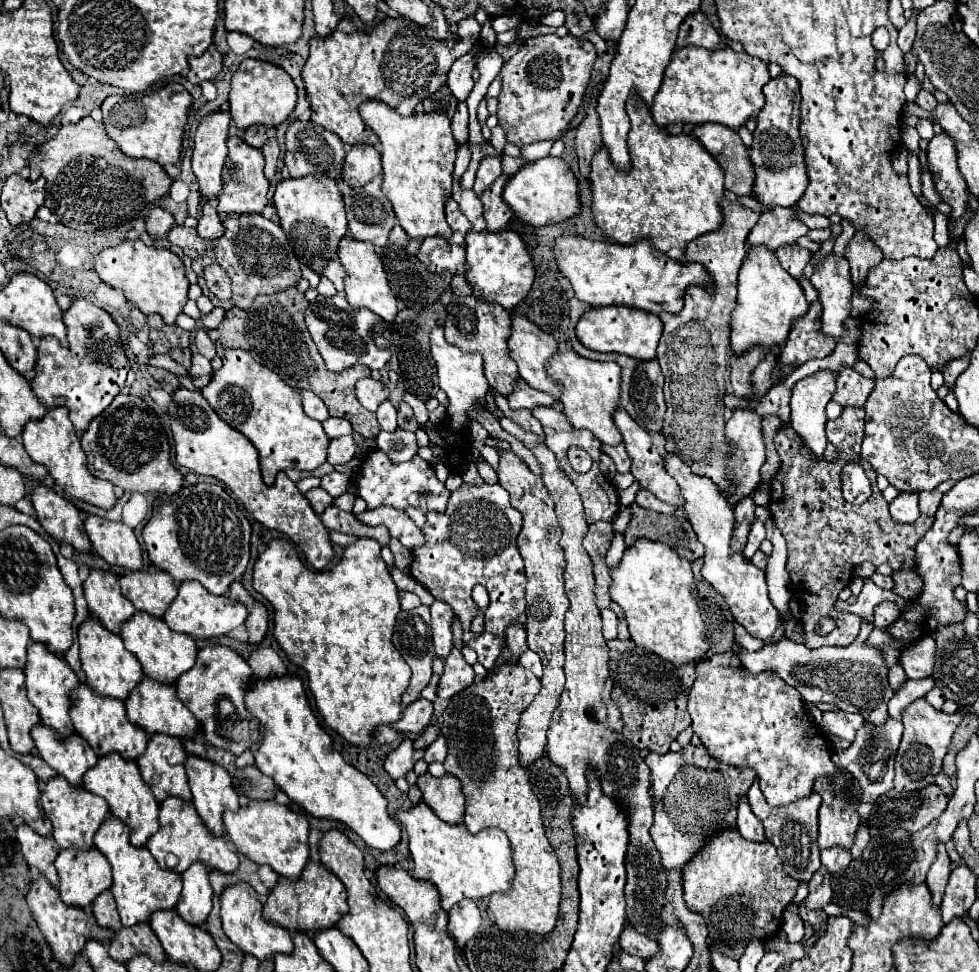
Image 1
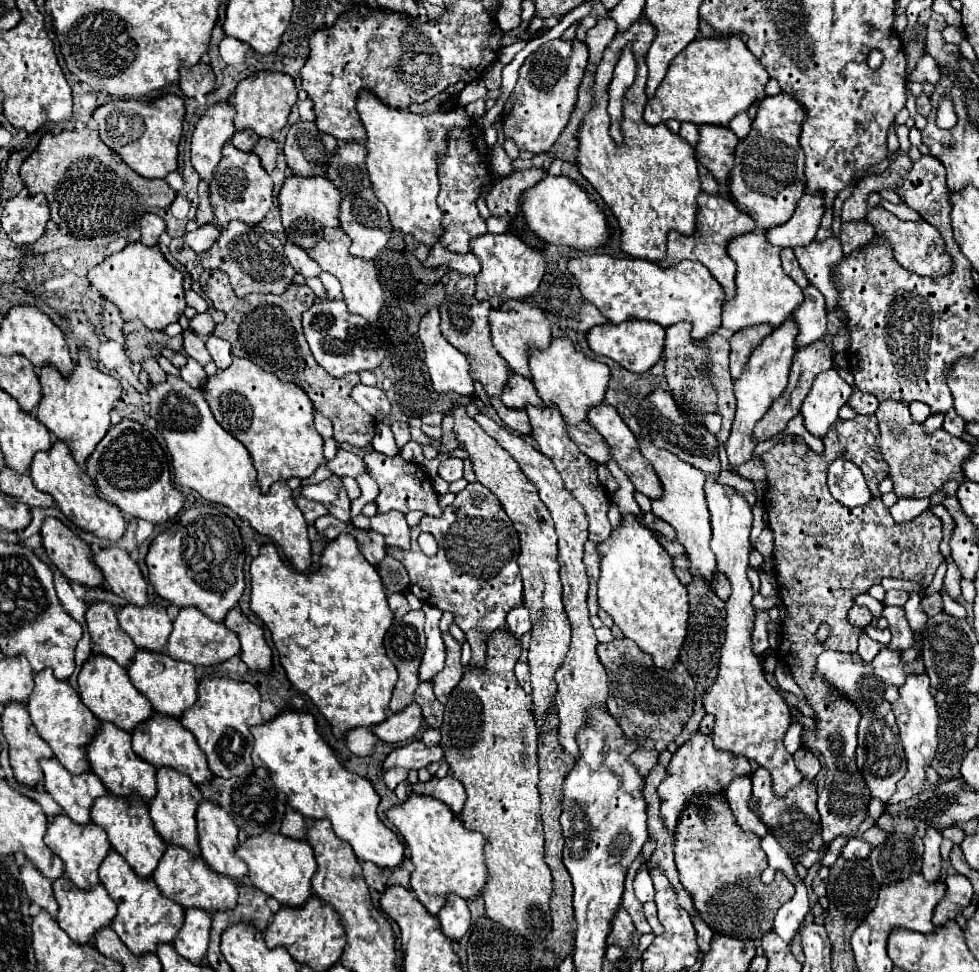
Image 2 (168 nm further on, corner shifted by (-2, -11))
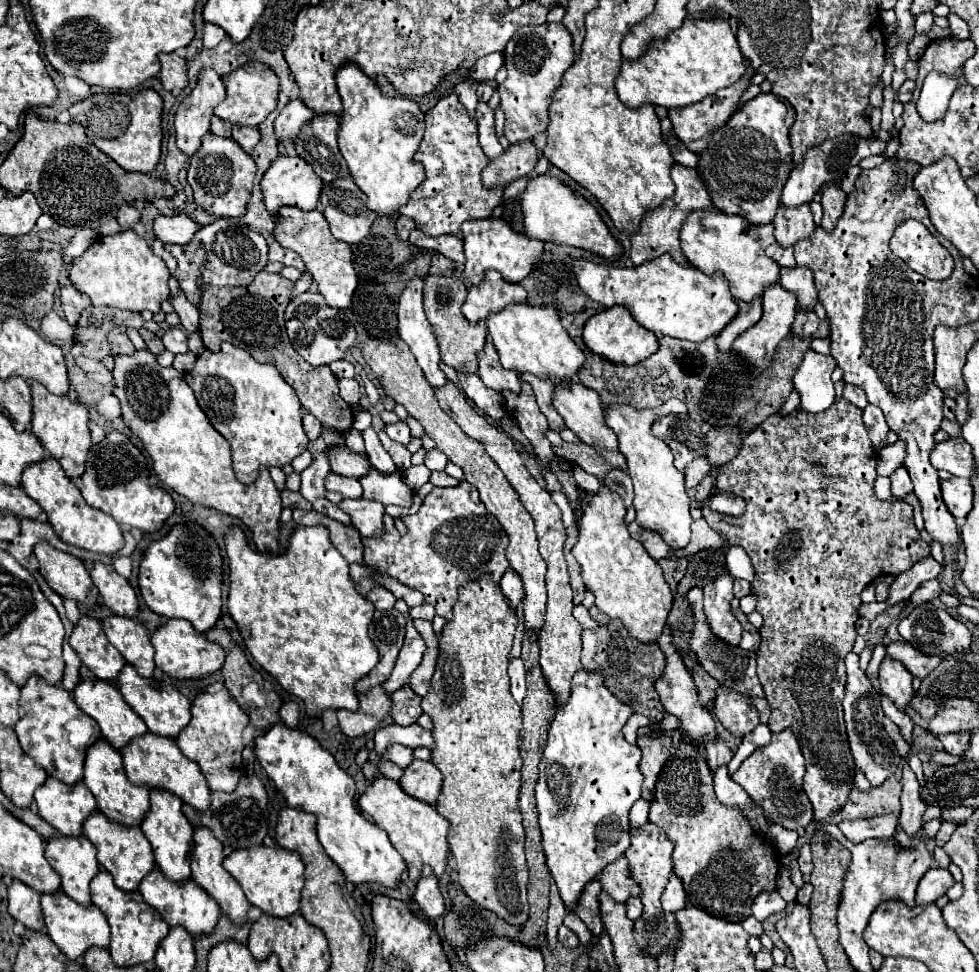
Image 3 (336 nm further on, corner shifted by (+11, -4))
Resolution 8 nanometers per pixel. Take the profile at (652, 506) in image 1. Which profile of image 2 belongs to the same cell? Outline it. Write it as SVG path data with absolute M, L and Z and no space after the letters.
M647 512L645 516L643 516L643 526L647 526L649 530L653 530L653 532L661 532L661 534L665 534L665 538L667 540L675 540L675 530L671 528L671 524L667 524L667 522L663 522L661 518L657 518L653 512Z

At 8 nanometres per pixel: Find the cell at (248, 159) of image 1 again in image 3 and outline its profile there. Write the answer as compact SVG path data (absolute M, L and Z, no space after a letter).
M206 133L200 149L188 161L188 183L194 191L194 201L216 217L240 217L246 213L246 203L252 193L256 173L254 159L234 141Z

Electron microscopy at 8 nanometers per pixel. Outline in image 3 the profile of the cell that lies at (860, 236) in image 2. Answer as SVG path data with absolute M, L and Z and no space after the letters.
M824 185L820 189L822 193L822 209L824 209L824 217L822 217L822 227L826 231L832 231L832 227L836 227L836 221L842 215L844 203L846 203L846 193L838 187L838 185Z

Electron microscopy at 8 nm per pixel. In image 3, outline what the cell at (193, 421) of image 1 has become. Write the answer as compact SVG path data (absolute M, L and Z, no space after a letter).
M136 349L132 355L116 355L112 375L112 393L120 401L122 421L152 457L158 479L192 503L238 517L250 529L258 551L276 555L280 551L278 519L282 503L268 467L260 469L260 477L254 483L240 483L232 471L228 441L210 425L208 417L198 407L194 391L184 381L184 375L172 367L160 367L148 349Z

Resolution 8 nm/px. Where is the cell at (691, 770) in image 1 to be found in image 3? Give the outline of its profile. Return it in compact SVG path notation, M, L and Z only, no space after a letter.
M668 625L664 627L664 631L662 631L662 635L660 635L660 639L658 639L656 643L660 645L660 649L662 649L664 655L666 655L666 667L664 667L664 673L656 679L654 687L656 687L658 695L660 695L660 703L664 705L664 709L680 719L680 723L682 723L682 729L680 729L680 731L682 731L682 739L684 739L684 741L686 741L686 739L698 741L698 739L702 739L704 735L716 735L714 719L712 719L710 711L698 701L698 687L696 687L696 683L694 683L690 671L686 669L684 661L680 659L680 653L676 651L676 647L674 647L674 643L672 643L672 631L670 631Z

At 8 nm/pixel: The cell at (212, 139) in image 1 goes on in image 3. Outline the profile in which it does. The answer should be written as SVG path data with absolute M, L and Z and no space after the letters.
M204 67L198 73L198 83L192 93L178 105L174 115L174 131L176 145L186 155L192 155L200 147L200 139L210 133L210 117L214 115L214 107L226 97L222 77Z

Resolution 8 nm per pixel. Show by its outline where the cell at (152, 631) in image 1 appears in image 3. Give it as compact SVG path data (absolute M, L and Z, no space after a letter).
M124 665L124 669L118 675L120 681L120 693L124 695L126 703L132 707L132 711L148 725L148 731L154 735L164 735L168 739L176 739L178 733L188 725L190 721L190 701L172 685L160 685L154 679L140 679L136 675L134 667Z

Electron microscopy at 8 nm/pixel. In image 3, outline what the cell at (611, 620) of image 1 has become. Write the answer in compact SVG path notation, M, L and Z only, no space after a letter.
M584 605L574 607L574 617L576 617L576 621L578 621L584 629L588 629L588 627L594 627L594 625L596 625L596 619L590 615L590 611L588 611Z

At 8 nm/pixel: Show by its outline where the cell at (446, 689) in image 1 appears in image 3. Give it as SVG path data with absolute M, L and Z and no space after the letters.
M414 619L414 627L416 631L420 633L420 637L424 639L426 643L426 651L424 651L424 657L422 657L422 663L412 671L410 675L410 689L416 693L416 695L424 695L428 693L430 689L430 679L434 675L434 667L436 667L436 659L438 659L438 637L436 633L432 631L432 623L430 621L424 621L424 619Z

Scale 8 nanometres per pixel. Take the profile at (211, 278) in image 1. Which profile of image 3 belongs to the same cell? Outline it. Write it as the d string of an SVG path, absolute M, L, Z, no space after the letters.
M266 271L256 273L254 281L246 287L208 287L202 291L200 305L200 335L204 347L210 351L220 351L220 343L228 341L236 347L246 349L256 361L272 363L282 379L296 391L302 407L318 417L326 427L346 433L352 427L352 407L344 403L338 395L338 379L330 371L330 367L312 367L308 361L296 355L294 347L288 343L286 327L284 327L284 309L288 305L288 297L292 293L294 283L280 277L270 275Z

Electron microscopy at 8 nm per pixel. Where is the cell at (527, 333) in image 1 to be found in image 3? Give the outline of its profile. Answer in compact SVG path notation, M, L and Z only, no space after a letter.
M486 271L482 281L468 289L462 313L470 323L486 319L492 311L504 309L508 303L524 303L526 291L520 283L508 283L496 271Z

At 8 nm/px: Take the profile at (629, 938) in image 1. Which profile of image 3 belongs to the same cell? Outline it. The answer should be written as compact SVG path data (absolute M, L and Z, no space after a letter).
M598 879L590 881L590 883L582 889L582 895L580 895L580 899L578 899L578 903L576 903L576 909L574 909L574 913L586 923L586 927L592 931L594 937L598 937L600 931L602 931L600 911L598 911L598 903L596 903L600 889L602 889L602 885L600 885Z

